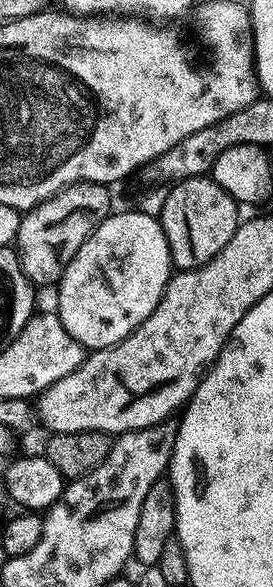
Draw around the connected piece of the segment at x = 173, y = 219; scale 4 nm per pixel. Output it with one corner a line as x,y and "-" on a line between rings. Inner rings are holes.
212,177
182,179
168,188
169,196
161,207
159,218
167,237
169,258
178,272
195,270
223,249
237,231
239,204

